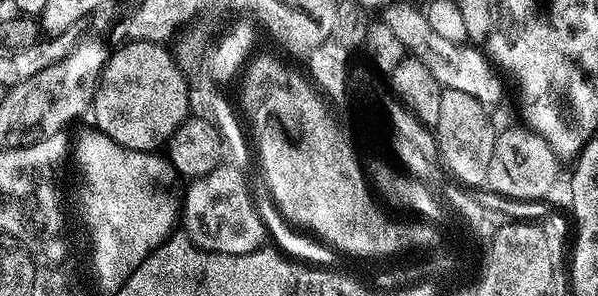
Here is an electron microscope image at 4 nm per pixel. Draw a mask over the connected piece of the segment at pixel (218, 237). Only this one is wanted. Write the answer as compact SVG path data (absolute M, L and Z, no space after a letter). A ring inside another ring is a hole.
M198 177L192 178L187 187L187 196L181 199L181 223L187 226L186 238L190 239L195 246L203 251L213 253L225 253L226 255L244 255L260 250L264 246L265 228L263 218L259 216L258 210L253 207L245 207L244 200L216 199L210 197L208 201L202 202L203 196L207 194L206 187L201 185Z

